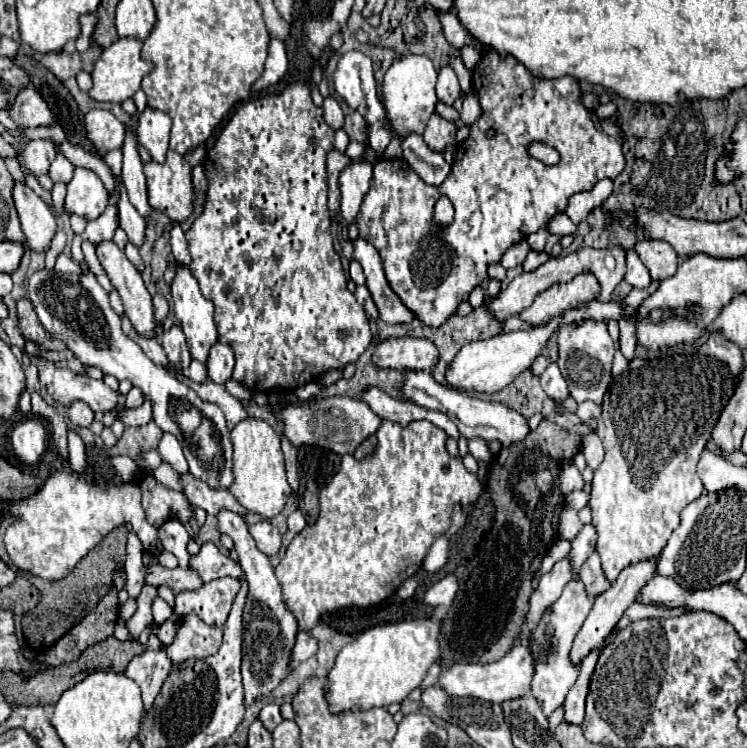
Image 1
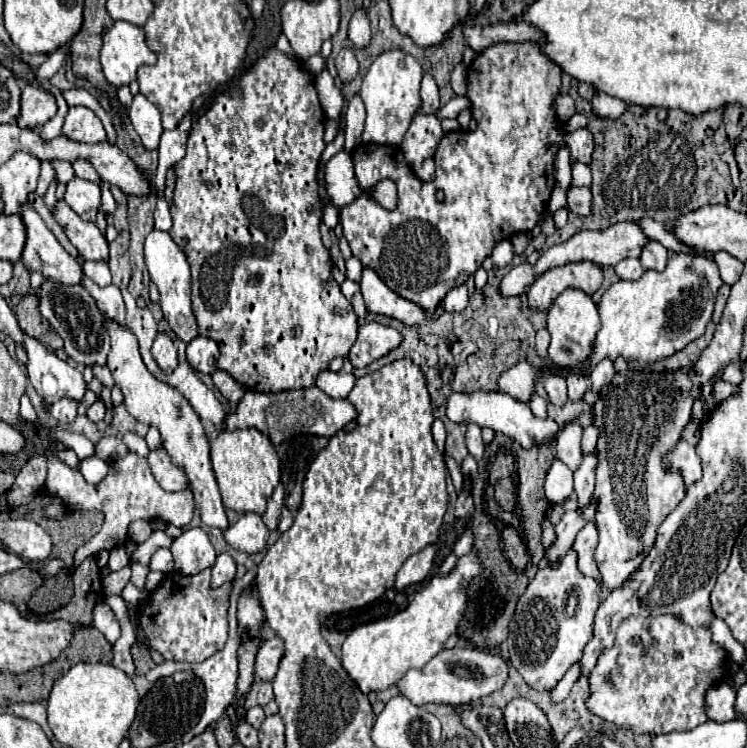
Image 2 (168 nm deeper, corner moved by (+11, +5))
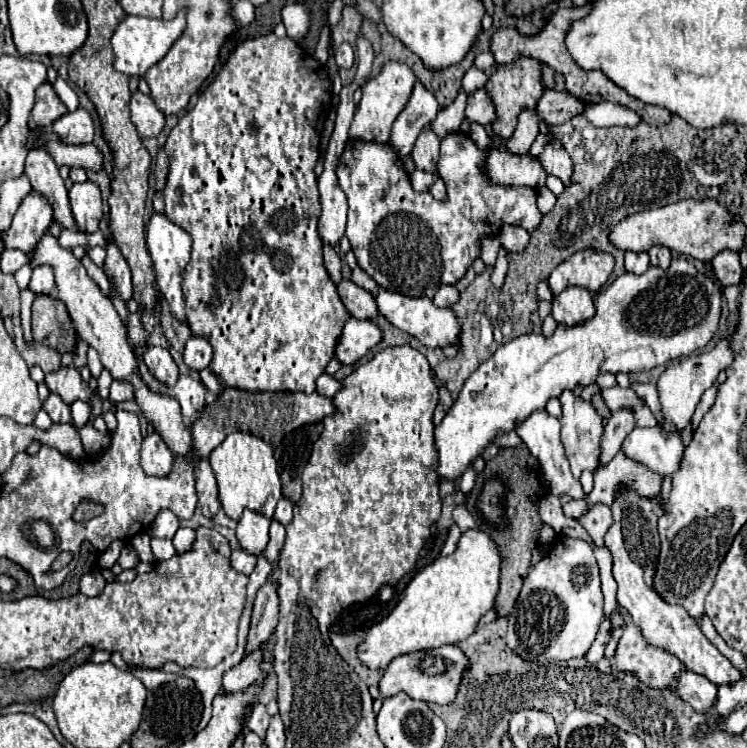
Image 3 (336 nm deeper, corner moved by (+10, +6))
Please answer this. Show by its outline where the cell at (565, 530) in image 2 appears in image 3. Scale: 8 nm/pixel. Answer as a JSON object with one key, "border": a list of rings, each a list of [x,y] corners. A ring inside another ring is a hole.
{"border":[[[618,452],[606,466],[600,466],[594,474],[594,490],[588,494],[588,506],[594,502],[614,502],[622,488],[634,490],[640,498],[658,498],[662,490],[662,476],[648,466],[630,460]]]}

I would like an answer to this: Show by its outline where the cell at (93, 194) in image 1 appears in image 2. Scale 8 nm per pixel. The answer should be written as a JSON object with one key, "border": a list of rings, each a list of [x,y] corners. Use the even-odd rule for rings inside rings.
{"border":[[[73,177],[65,189],[65,203],[85,221],[95,221],[101,205],[101,191],[93,181]]]}

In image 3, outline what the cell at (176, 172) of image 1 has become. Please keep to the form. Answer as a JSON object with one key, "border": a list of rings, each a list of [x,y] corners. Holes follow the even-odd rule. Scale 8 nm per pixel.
{"border":[[[46,132],[46,138],[50,138],[50,154],[54,154],[58,166],[80,166],[84,170],[102,168],[102,154],[94,144],[62,146],[62,142],[58,142],[58,138],[54,138],[52,132]]]}

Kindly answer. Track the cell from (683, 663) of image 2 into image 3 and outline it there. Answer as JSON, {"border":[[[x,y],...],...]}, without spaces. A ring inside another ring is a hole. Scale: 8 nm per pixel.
{"border":[[[626,624],[616,648],[616,668],[632,670],[650,688],[670,688],[684,664],[670,652],[648,644],[634,624]]]}

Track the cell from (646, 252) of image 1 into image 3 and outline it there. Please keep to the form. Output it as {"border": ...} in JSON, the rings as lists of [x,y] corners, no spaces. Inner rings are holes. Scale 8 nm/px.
{"border":[[[652,246],[652,248],[648,250],[648,254],[650,254],[650,264],[652,264],[652,266],[660,266],[660,268],[664,268],[664,270],[670,266],[672,256],[670,256],[670,250],[668,250],[666,246]]]}

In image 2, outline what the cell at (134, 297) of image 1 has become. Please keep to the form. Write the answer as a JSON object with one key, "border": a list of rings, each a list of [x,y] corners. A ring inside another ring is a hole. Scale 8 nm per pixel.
{"border":[[[65,201],[57,203],[55,219],[65,229],[69,241],[77,247],[85,261],[109,263],[109,243],[95,223],[83,221]]]}

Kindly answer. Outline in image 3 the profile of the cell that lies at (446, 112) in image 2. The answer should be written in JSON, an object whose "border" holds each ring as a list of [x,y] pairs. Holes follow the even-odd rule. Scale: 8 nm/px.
{"border":[[[478,90],[472,96],[468,96],[466,118],[470,118],[472,122],[478,122],[482,126],[496,122],[496,108],[486,90]]]}

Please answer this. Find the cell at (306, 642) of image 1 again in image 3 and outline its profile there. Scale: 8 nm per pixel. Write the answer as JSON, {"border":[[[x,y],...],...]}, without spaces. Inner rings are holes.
{"border":[[[254,650],[246,658],[242,658],[240,664],[232,666],[224,676],[222,676],[222,686],[226,692],[234,690],[244,690],[250,686],[250,682],[258,682],[258,678],[264,678],[266,674],[260,672],[260,662],[262,662],[262,652]]]}

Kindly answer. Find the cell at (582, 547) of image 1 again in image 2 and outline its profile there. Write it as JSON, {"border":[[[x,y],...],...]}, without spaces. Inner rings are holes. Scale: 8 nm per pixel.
{"border":[[[589,453],[587,457],[583,457],[579,469],[573,473],[575,479],[575,493],[577,493],[577,503],[579,503],[579,511],[583,511],[587,507],[587,503],[591,501],[591,493],[593,493],[593,483],[595,483],[595,465],[597,465],[597,457],[593,453]]]}

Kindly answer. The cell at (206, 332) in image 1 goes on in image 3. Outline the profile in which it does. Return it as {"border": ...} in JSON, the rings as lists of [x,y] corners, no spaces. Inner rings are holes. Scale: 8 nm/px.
{"border":[[[154,212],[150,222],[148,222],[148,228],[146,228],[146,244],[148,244],[150,256],[152,256],[152,262],[154,262],[154,270],[156,270],[156,286],[162,292],[162,296],[168,300],[172,314],[178,320],[184,320],[186,310],[184,310],[184,298],[182,298],[180,284],[182,284],[182,274],[184,274],[184,268],[186,268],[186,262],[190,260],[192,238],[182,226],[168,220],[166,214]]]}

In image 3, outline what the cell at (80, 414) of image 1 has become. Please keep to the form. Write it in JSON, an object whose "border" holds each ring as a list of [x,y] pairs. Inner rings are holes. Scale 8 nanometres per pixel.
{"border":[[[50,394],[42,404],[42,408],[48,412],[52,422],[72,422],[70,406],[62,398],[58,398],[58,394]]]}

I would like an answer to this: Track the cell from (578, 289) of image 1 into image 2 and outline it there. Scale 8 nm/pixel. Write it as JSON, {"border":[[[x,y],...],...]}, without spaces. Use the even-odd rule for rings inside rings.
{"border":[[[569,263],[565,267],[555,267],[545,271],[529,289],[527,303],[533,311],[547,311],[553,301],[565,289],[581,289],[587,295],[593,295],[603,281],[601,267],[595,263]]]}

